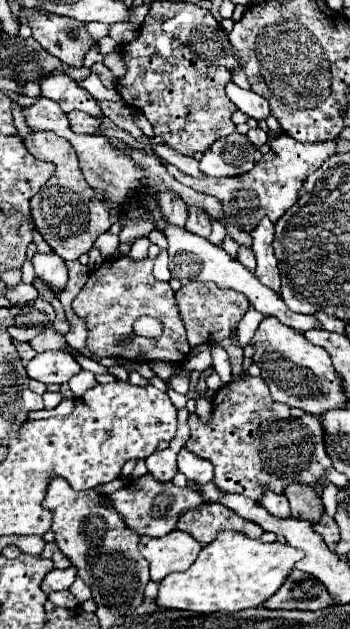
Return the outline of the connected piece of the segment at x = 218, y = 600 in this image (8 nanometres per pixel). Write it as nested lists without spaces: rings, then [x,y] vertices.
[[[220,532],[214,542],[202,548],[198,560],[186,572],[174,572],[160,582],[156,604],[162,608],[190,610],[190,612],[238,612],[246,608],[262,606],[274,596],[282,582],[294,570],[294,564],[304,554],[282,542],[264,544],[260,540],[246,538],[242,532]]]

